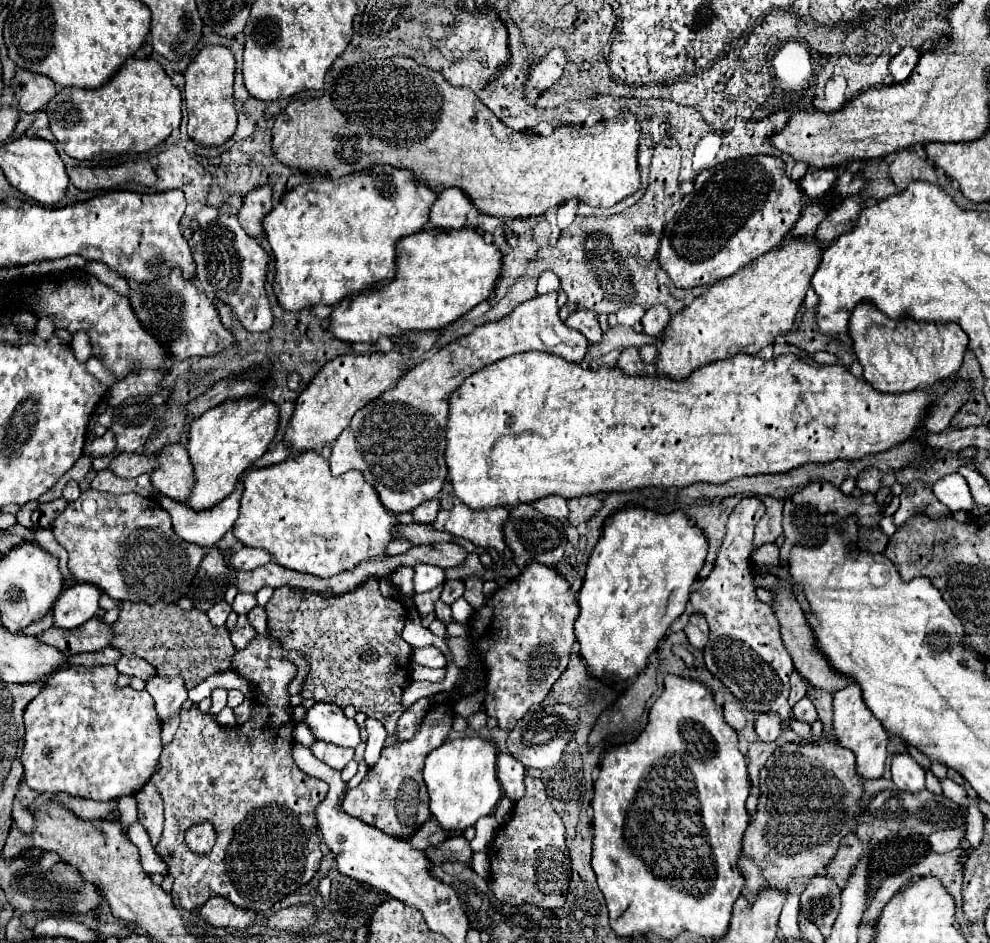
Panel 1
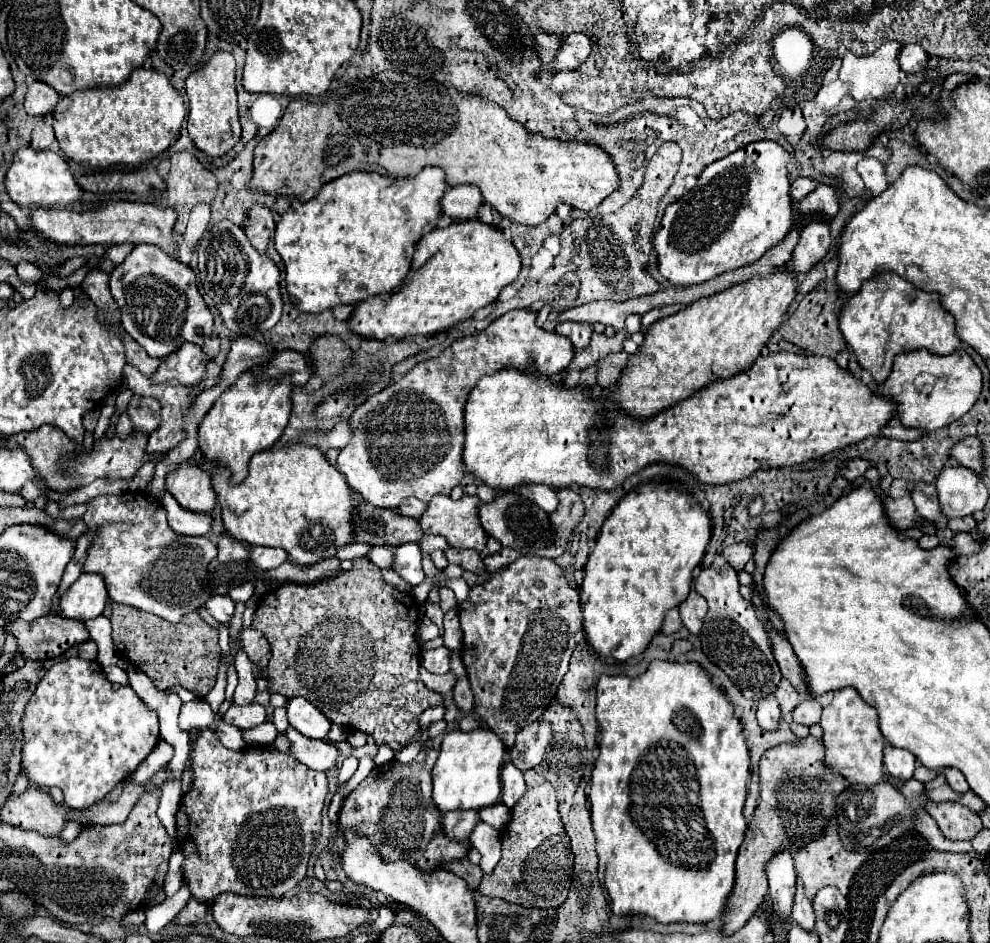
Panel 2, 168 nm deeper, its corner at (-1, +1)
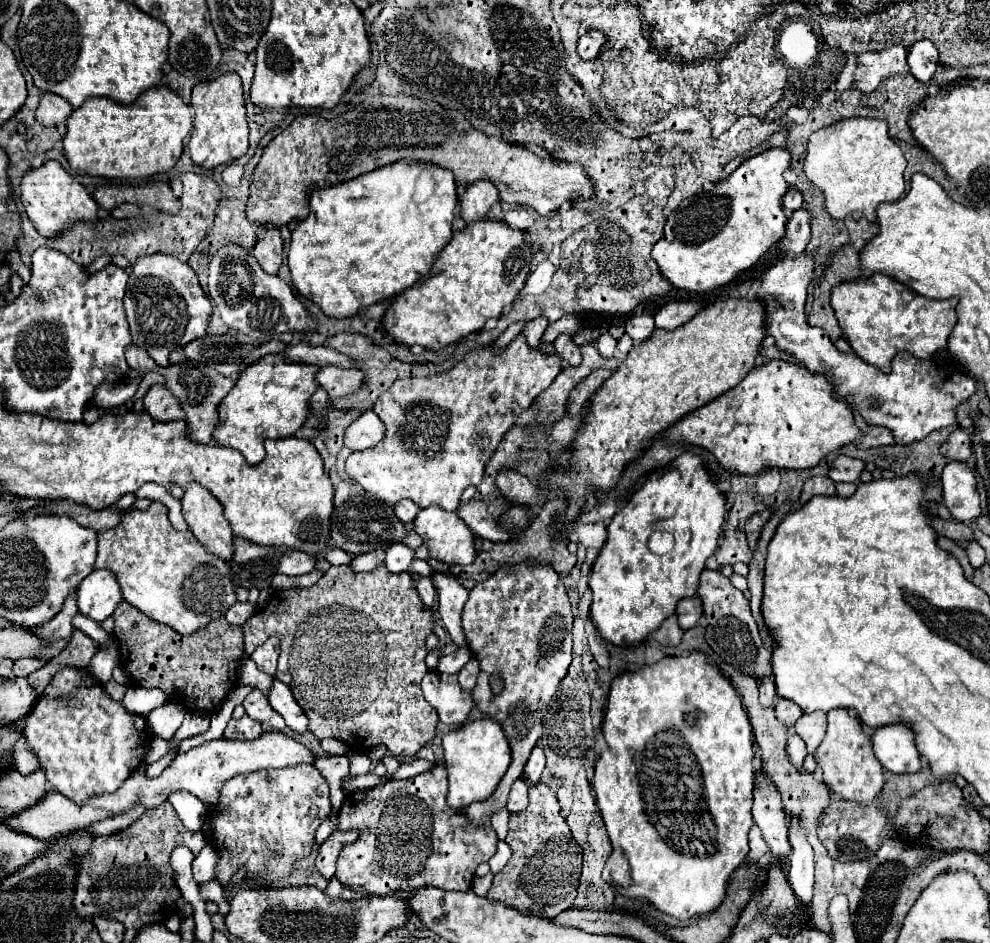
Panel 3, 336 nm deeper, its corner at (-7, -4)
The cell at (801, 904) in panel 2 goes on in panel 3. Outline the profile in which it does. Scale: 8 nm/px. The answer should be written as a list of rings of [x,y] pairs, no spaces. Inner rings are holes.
[[[797,818],[791,820],[789,842],[793,846],[791,864],[789,864],[789,884],[799,900],[809,906],[813,896],[813,848],[807,844],[801,828],[797,826]]]

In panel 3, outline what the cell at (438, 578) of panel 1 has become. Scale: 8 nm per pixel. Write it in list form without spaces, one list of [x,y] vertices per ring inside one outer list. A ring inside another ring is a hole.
[[[391,544],[387,548],[385,566],[389,572],[407,572],[413,560],[415,560],[415,550],[411,550],[405,544]]]

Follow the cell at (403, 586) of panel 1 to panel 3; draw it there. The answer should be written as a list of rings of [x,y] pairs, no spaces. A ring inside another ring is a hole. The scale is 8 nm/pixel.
[[[373,550],[373,552],[367,552],[367,554],[361,554],[361,556],[355,556],[353,562],[351,562],[351,568],[355,572],[367,572],[367,570],[375,570],[379,566],[383,566],[383,552],[385,550]]]

